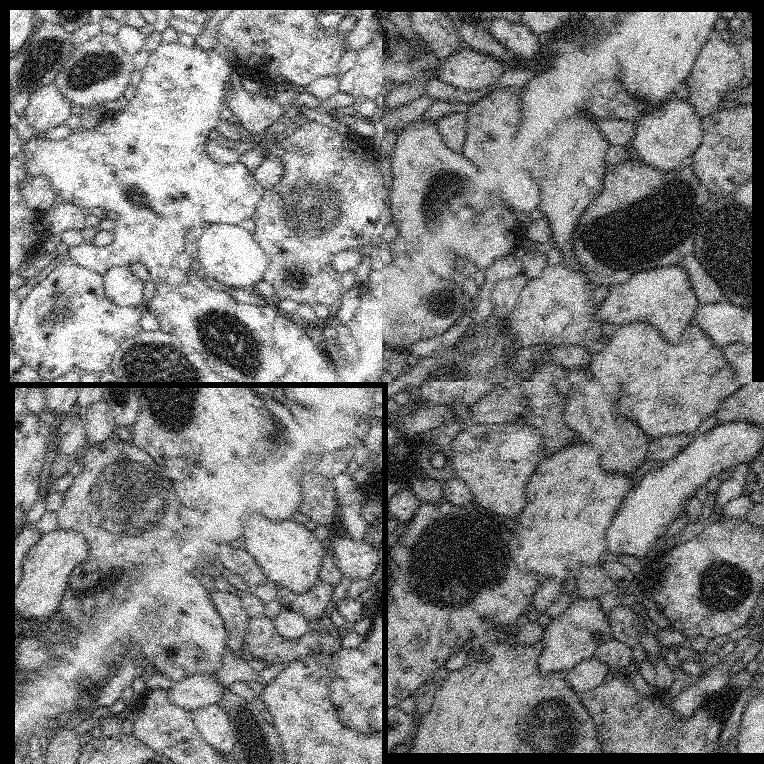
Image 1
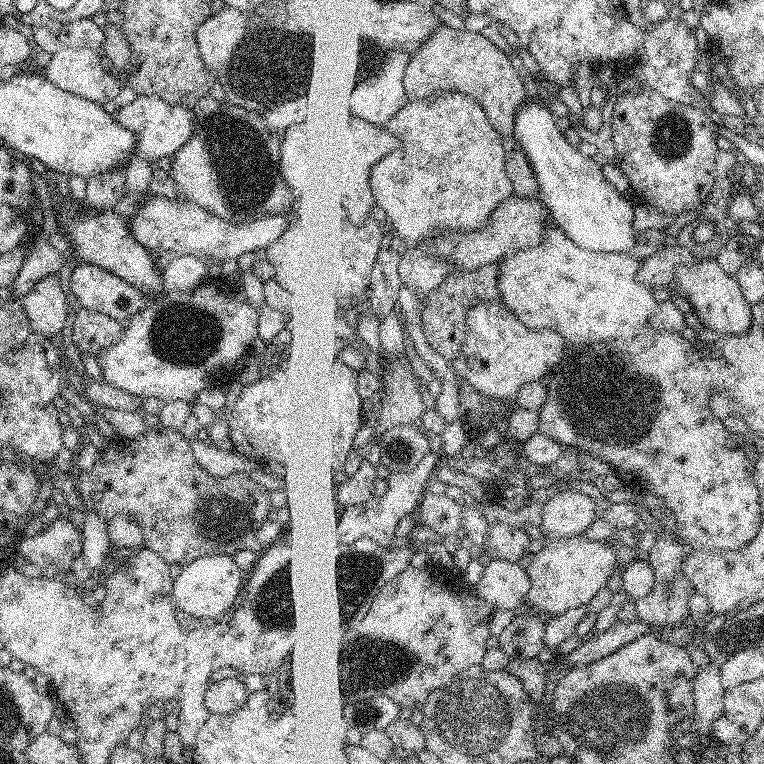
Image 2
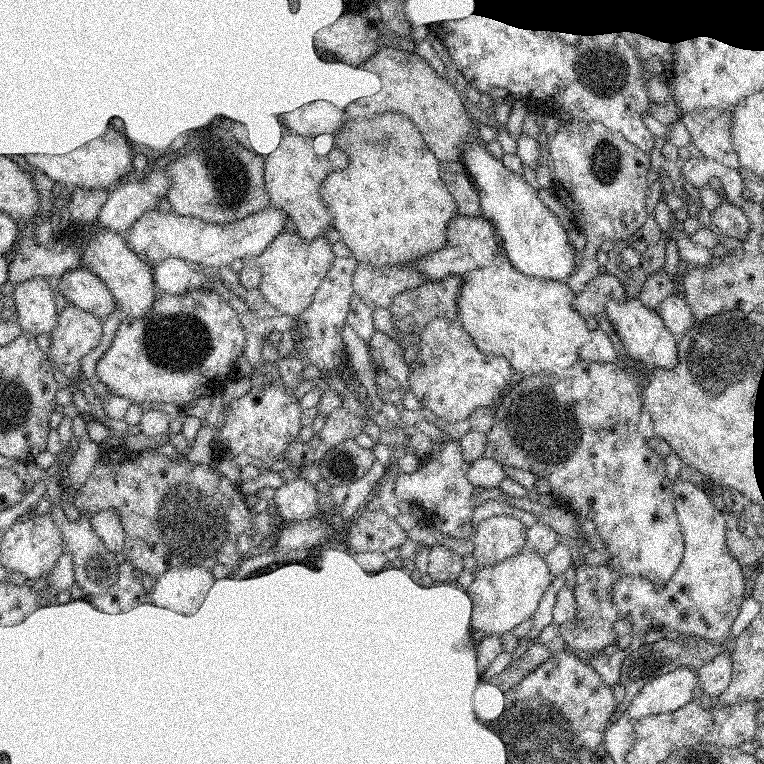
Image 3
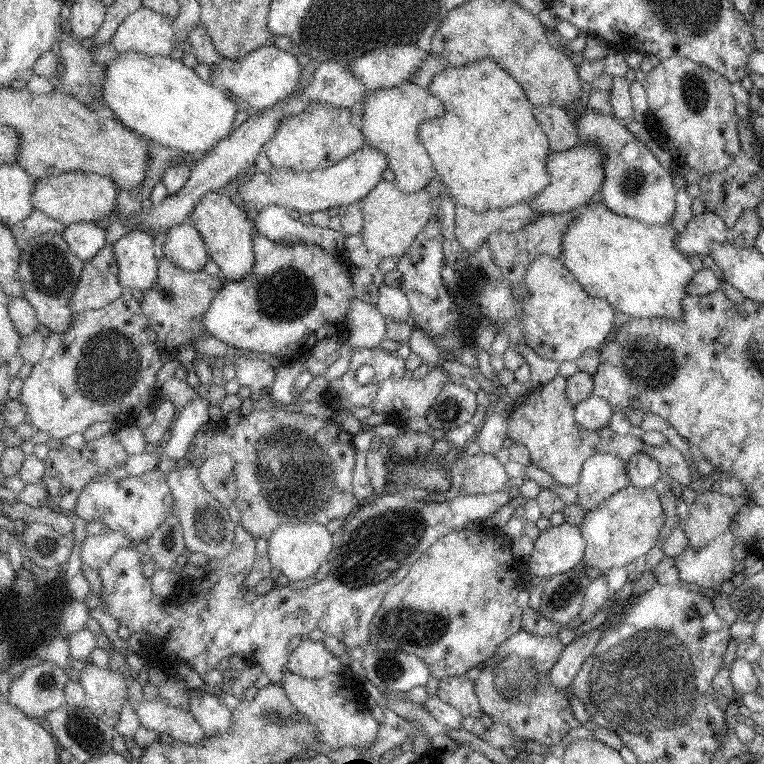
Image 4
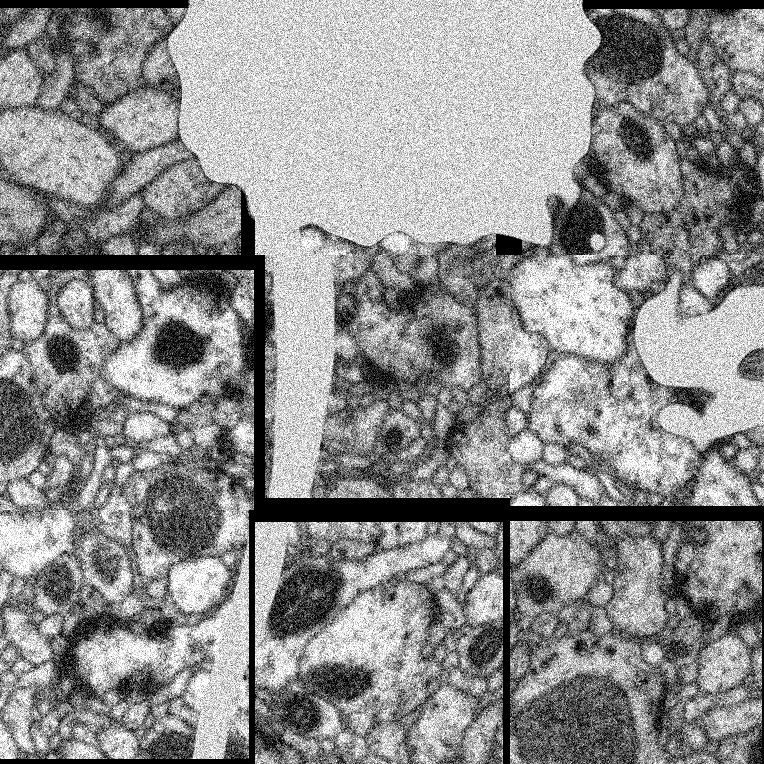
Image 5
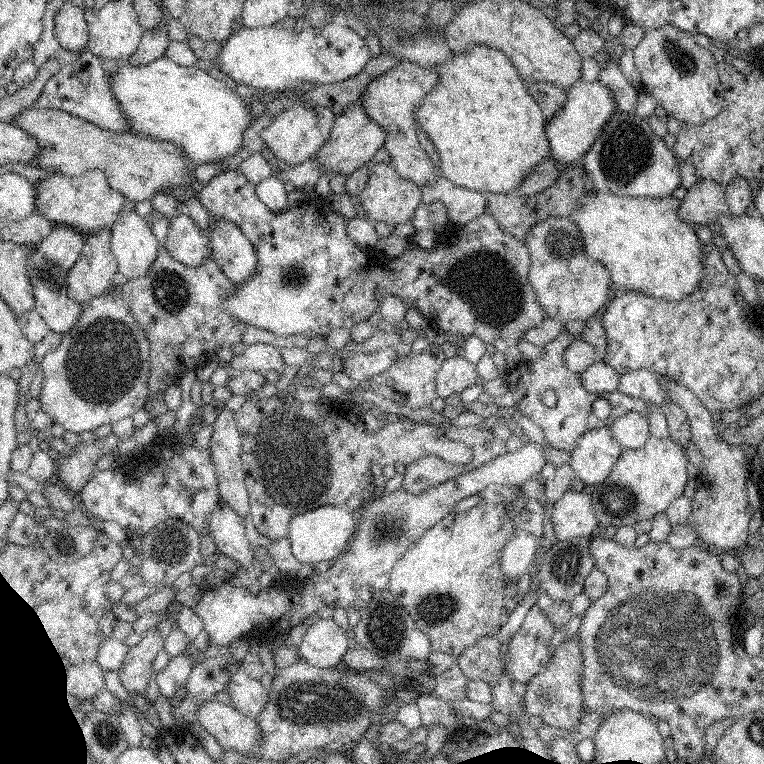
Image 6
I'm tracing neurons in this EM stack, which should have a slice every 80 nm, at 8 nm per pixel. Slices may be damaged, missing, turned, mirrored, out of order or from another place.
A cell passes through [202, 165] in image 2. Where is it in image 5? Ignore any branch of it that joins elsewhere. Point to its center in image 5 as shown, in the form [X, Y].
[186, 188]

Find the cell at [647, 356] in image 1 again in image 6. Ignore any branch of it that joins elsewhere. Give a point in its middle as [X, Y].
[488, 134]

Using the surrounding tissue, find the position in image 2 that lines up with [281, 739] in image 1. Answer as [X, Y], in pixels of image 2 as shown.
[760, 598]

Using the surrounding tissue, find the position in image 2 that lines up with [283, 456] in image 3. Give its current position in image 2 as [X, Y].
[347, 444]

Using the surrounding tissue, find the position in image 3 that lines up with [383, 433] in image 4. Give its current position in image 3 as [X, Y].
[278, 485]

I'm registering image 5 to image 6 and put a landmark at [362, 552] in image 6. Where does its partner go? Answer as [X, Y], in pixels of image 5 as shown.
[275, 625]

